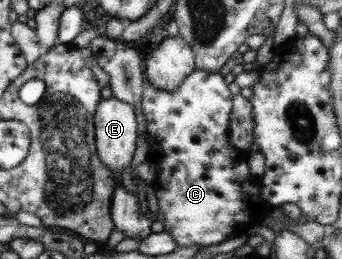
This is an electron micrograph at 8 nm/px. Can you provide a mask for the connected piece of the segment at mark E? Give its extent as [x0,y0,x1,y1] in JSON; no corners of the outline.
[93,96,137,176]

